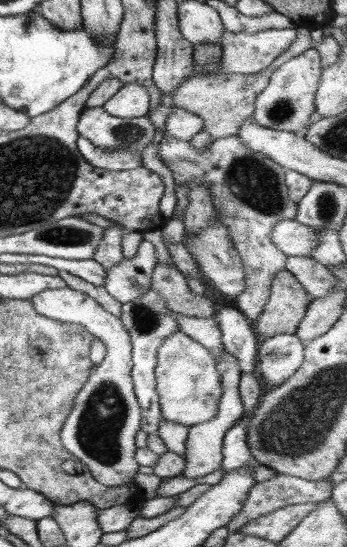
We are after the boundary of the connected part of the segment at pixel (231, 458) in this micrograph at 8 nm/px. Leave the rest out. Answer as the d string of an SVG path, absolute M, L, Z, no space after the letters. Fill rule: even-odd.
M253 416L243 418L225 434L222 440L222 468L225 473L237 470L248 464L252 458L247 446L247 428Z

